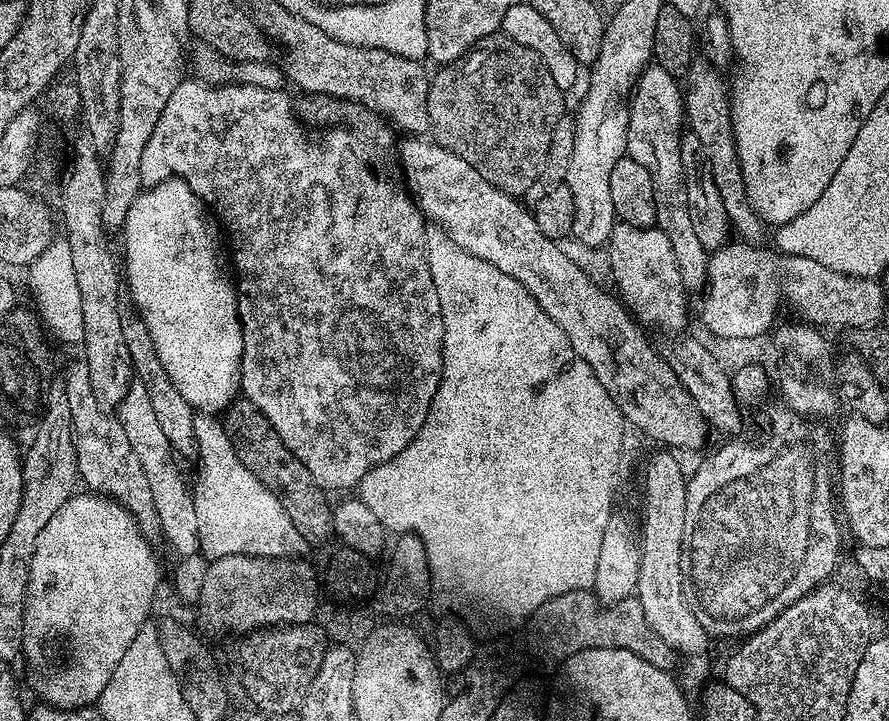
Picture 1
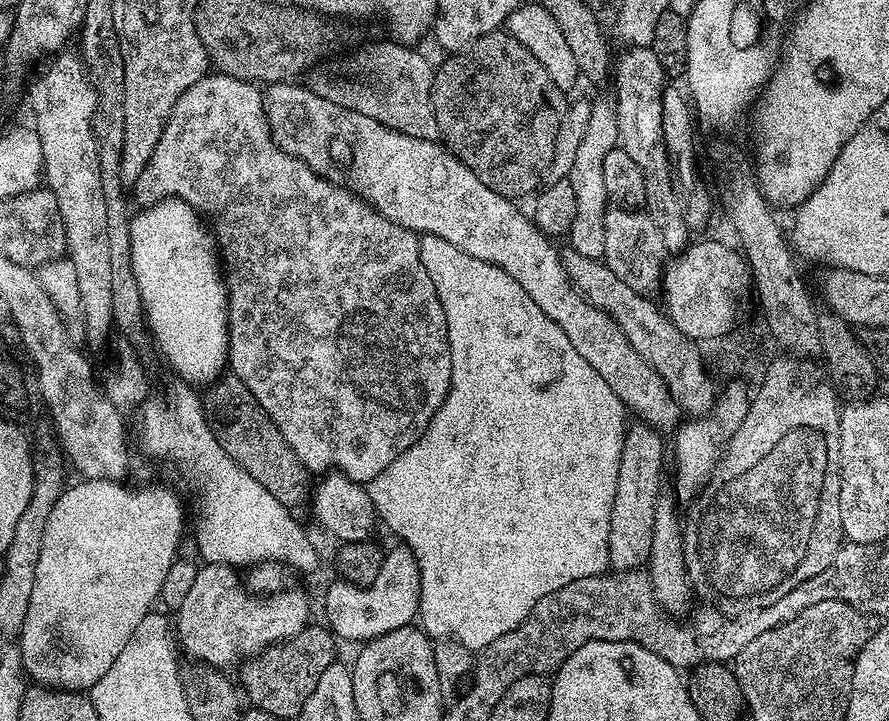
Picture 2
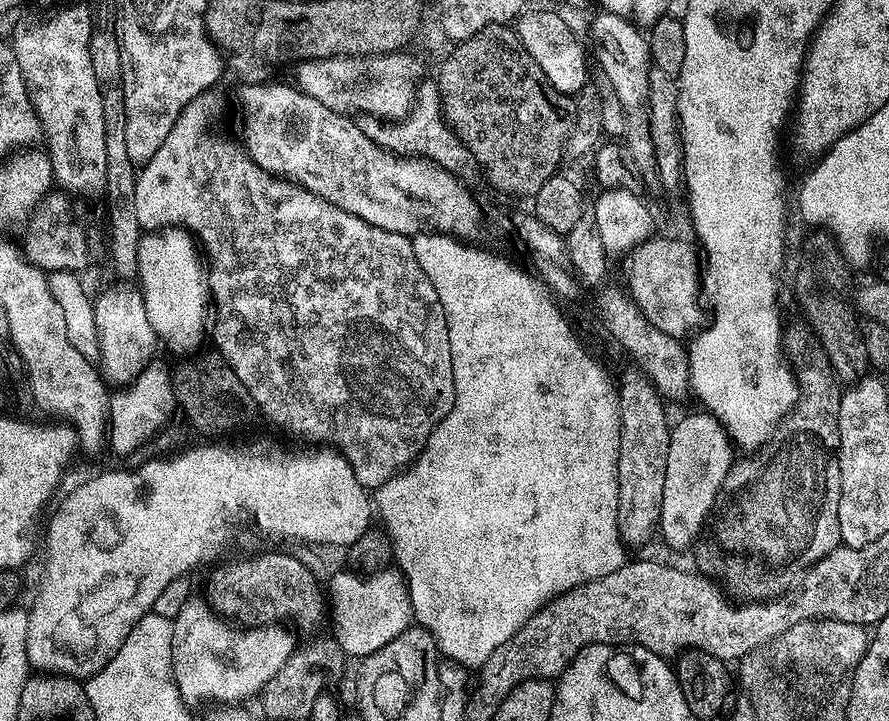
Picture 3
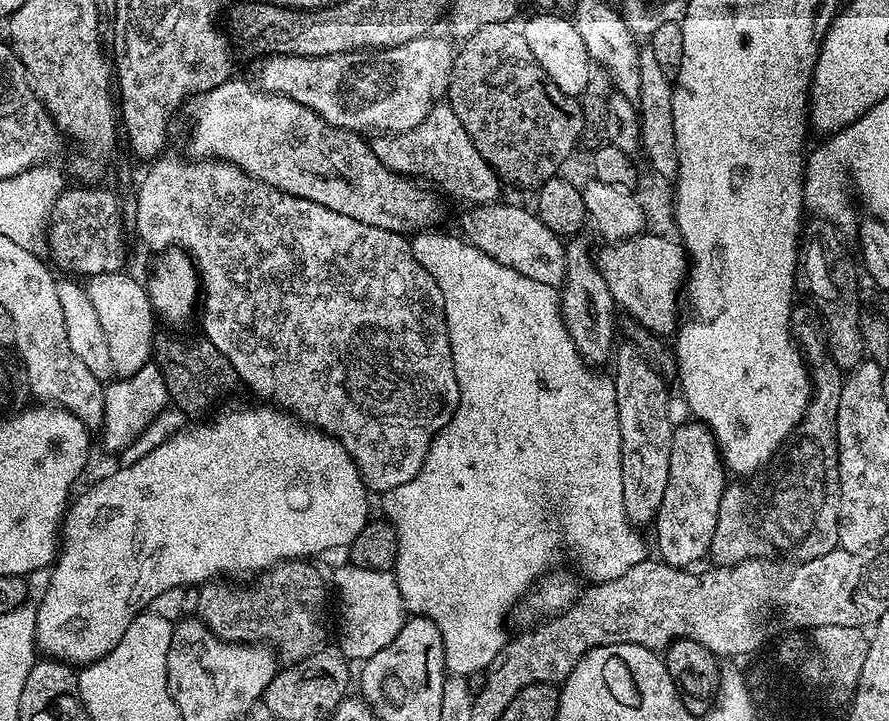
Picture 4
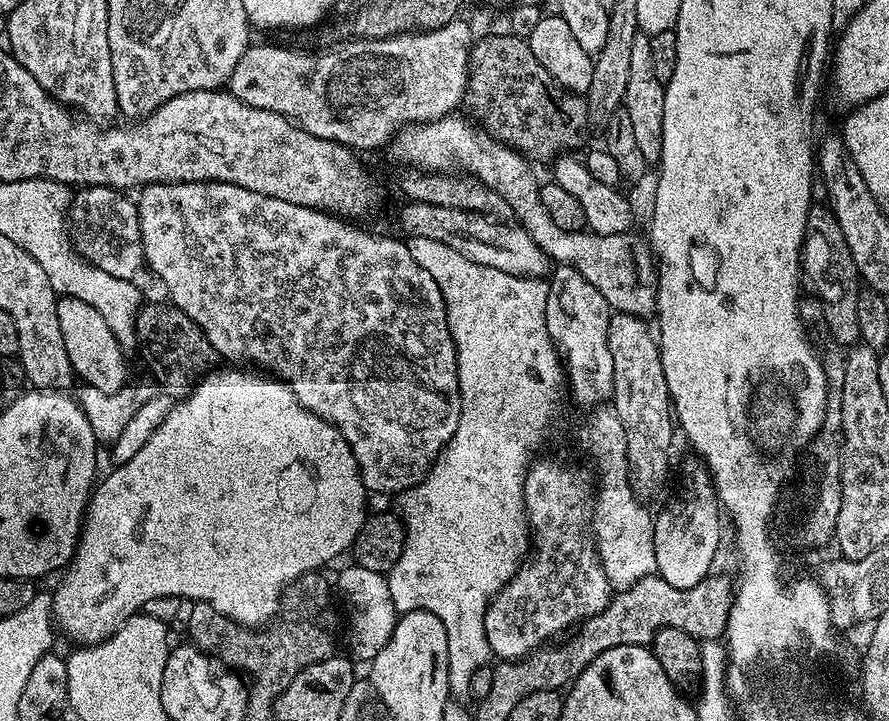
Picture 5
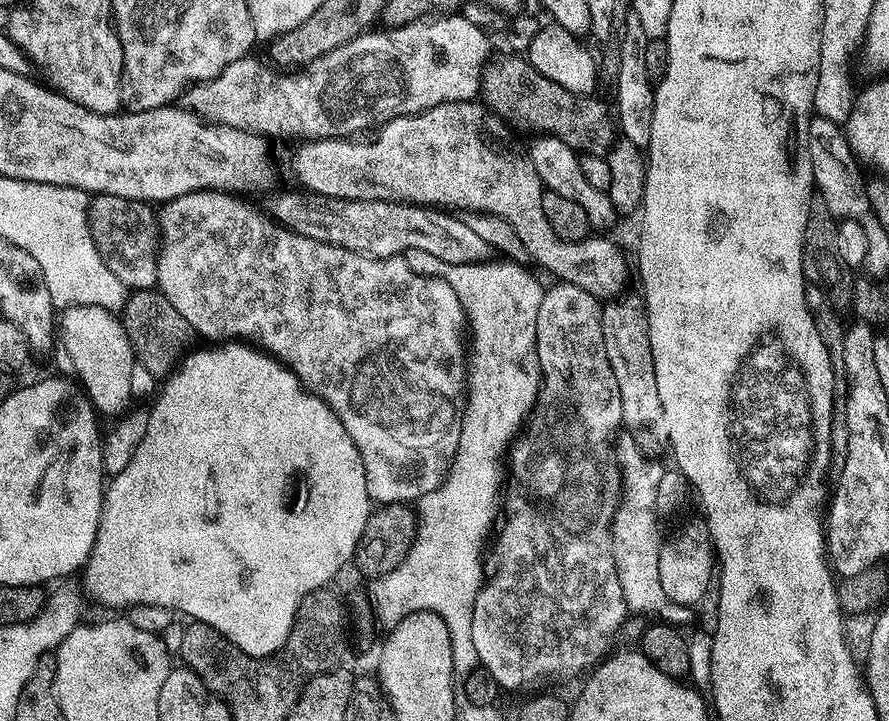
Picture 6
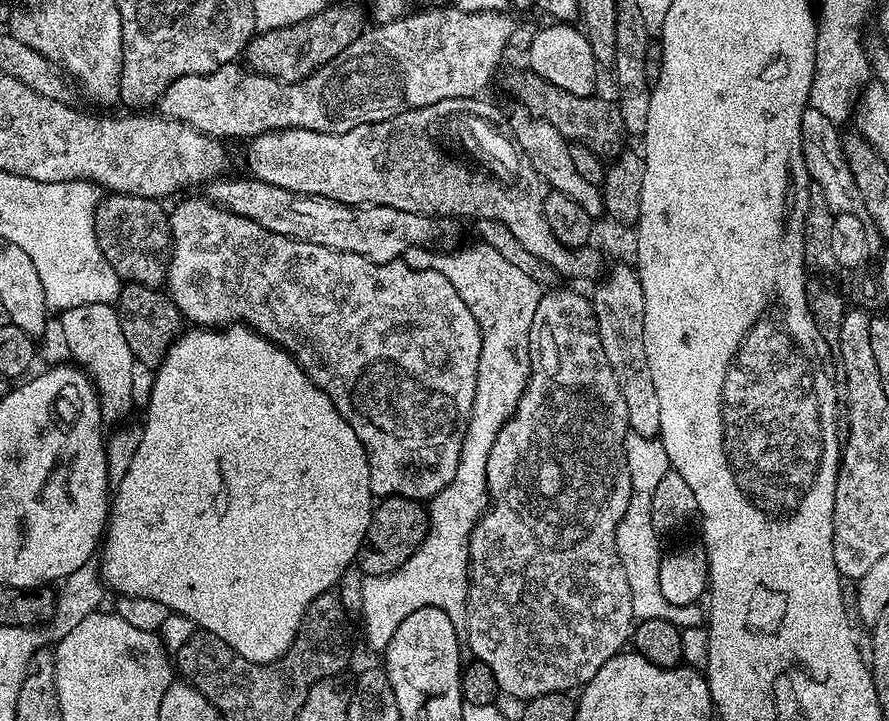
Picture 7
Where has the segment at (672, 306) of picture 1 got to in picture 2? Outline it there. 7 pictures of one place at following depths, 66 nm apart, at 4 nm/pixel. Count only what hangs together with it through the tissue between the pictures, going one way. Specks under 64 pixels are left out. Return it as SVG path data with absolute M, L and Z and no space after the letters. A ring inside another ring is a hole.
M609 207L606 214L606 250L602 260L618 278L622 278L622 282L626 282L626 286L634 290L652 294L655 288L657 291L661 287L662 273L666 267L666 249L662 234L647 211Z

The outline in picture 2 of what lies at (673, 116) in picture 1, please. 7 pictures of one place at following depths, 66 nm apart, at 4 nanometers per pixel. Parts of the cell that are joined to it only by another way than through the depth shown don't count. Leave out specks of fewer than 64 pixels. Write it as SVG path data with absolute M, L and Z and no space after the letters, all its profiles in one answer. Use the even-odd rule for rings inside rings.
M632 46L625 52L628 53L614 64L614 107L620 135L618 147L630 154L630 159L642 170L642 178L646 178L644 208L654 226L658 226L665 249L669 253L679 254L690 243L690 229L676 193L674 165L668 161L666 142L662 138L662 94L666 87L666 73L662 70L662 62L658 62L658 54L654 54L651 46Z

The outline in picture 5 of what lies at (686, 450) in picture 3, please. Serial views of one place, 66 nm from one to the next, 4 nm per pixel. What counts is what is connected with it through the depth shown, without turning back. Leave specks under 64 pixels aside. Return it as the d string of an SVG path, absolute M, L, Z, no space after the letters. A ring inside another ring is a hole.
M703 466L690 469L680 497L654 516L655 575L670 582L670 586L678 586L678 590L693 588L705 580L713 571L712 563L720 548L720 516L722 520L720 500L708 469Z

